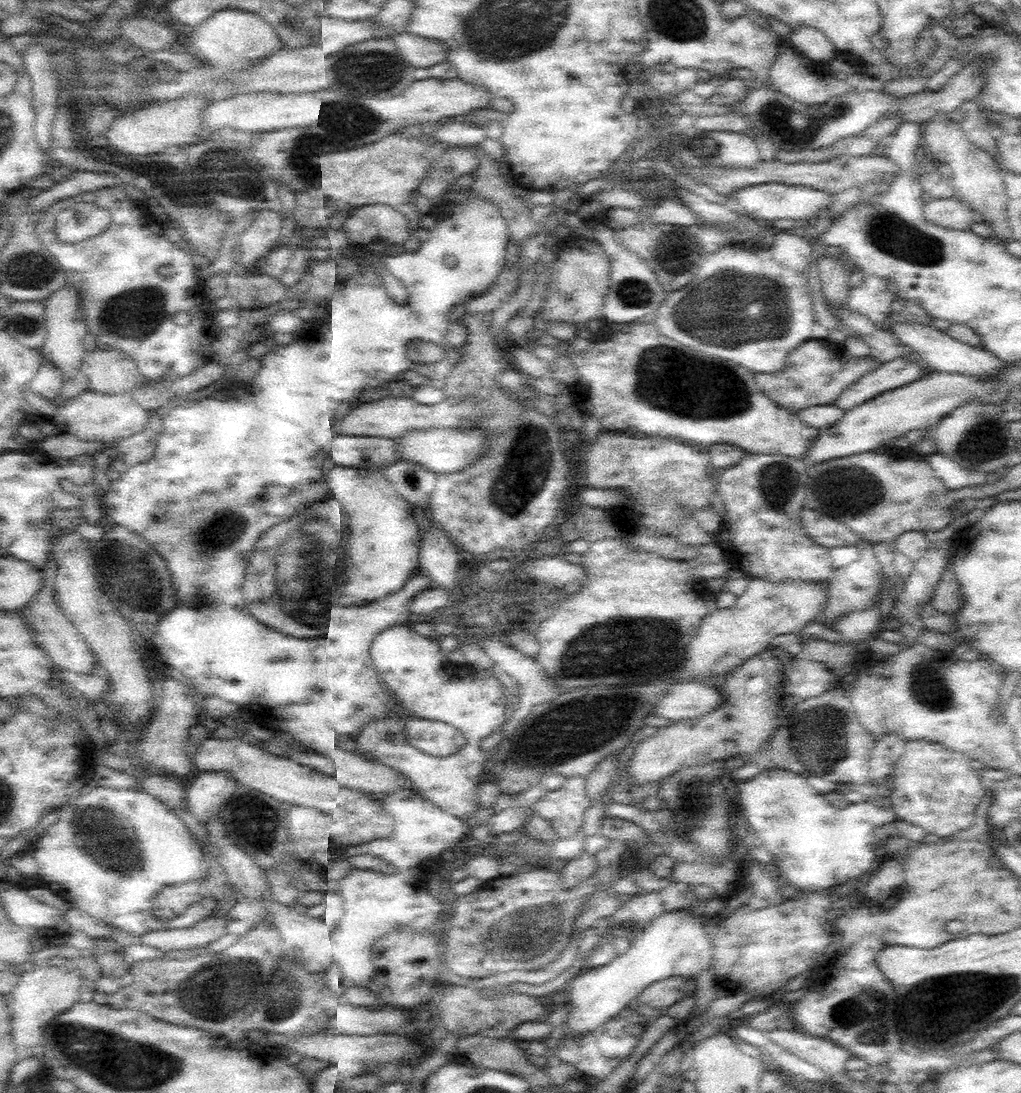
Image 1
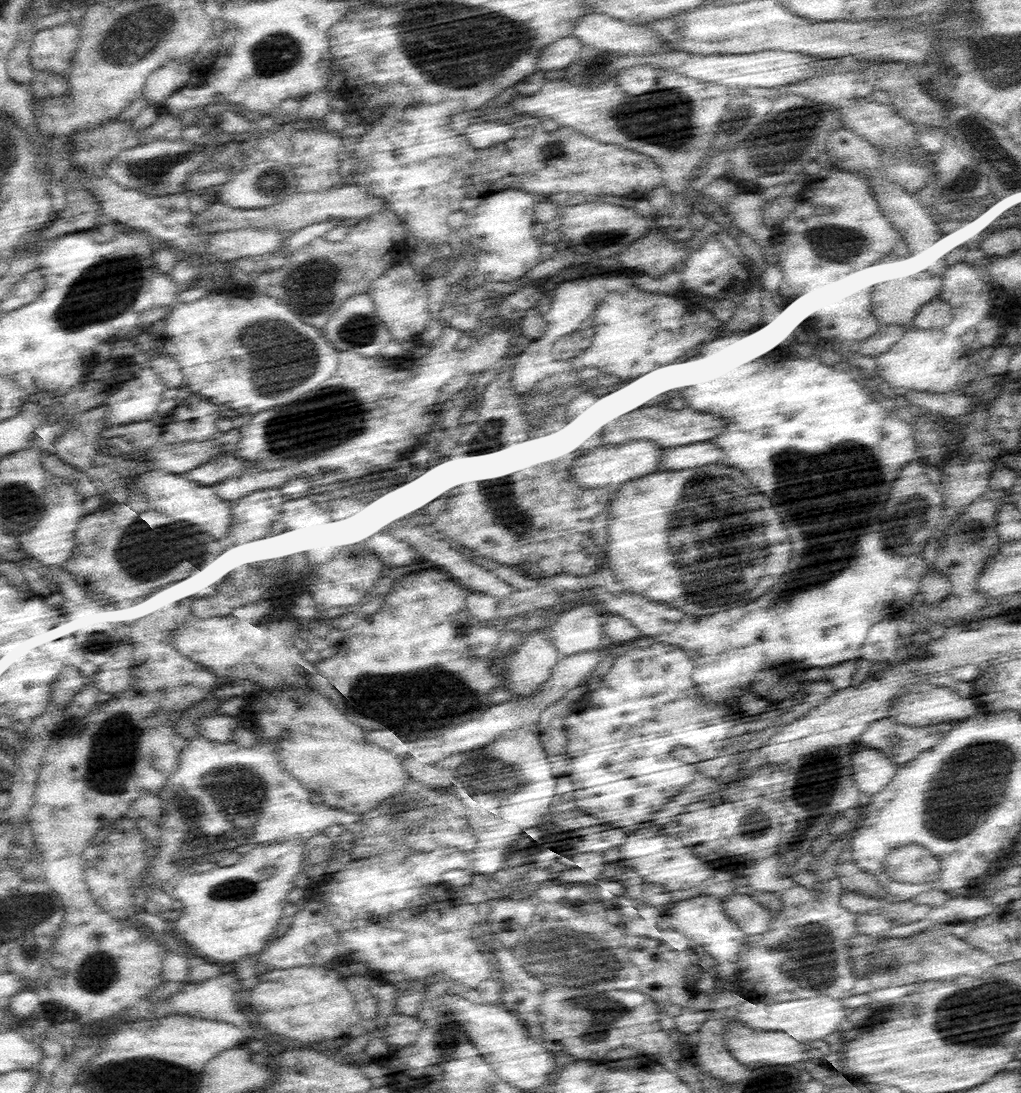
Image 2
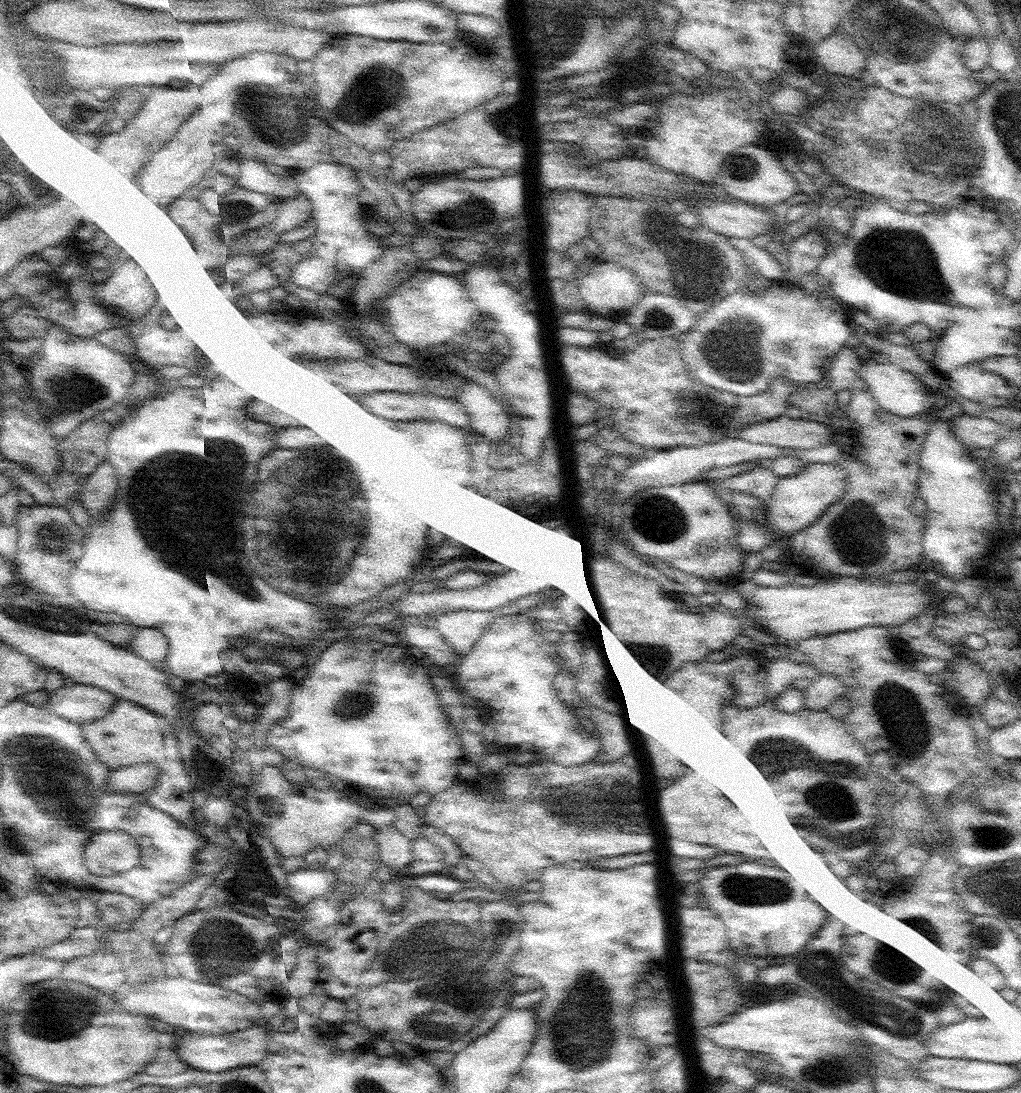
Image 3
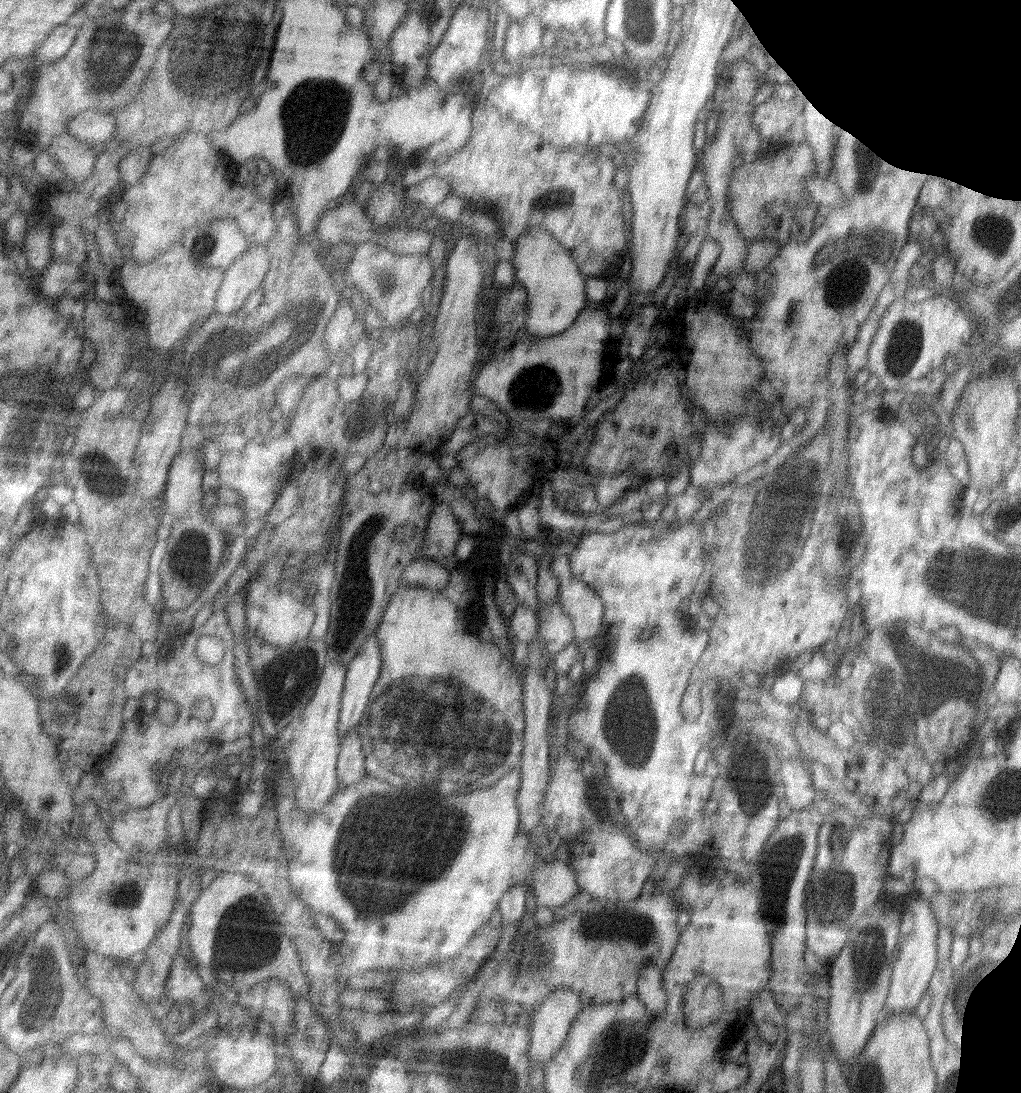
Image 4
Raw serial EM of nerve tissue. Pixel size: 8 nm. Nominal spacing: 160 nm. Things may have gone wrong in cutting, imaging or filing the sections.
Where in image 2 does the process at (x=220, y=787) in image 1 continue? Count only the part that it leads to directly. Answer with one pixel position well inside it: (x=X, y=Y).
(x=871, y=770)

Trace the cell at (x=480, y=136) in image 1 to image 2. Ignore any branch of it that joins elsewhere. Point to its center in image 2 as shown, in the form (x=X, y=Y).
(x=482, y=136)

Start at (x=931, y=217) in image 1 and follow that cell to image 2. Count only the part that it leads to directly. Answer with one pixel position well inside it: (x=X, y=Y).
(x=26, y=289)

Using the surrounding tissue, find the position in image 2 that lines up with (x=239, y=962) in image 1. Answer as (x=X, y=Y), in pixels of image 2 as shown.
(x=850, y=931)

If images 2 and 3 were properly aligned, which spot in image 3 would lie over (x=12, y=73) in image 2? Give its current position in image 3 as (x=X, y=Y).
(x=1010, y=66)

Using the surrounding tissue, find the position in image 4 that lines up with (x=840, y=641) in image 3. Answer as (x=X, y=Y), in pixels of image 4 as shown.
(x=690, y=249)

